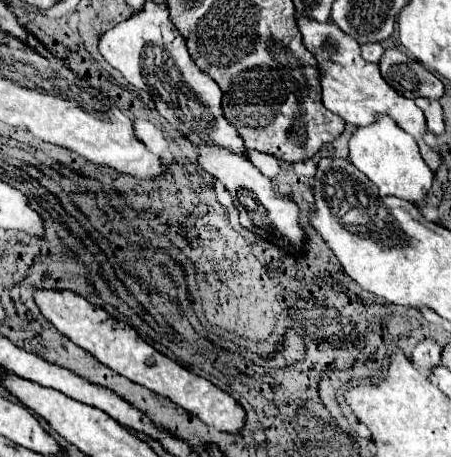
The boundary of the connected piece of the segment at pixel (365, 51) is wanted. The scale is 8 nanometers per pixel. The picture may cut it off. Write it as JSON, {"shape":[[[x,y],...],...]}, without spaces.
{"shape":[[[366,43],[366,45],[360,45],[360,49],[362,49],[362,57],[370,63],[378,63],[382,53],[384,53],[380,43]]]}

